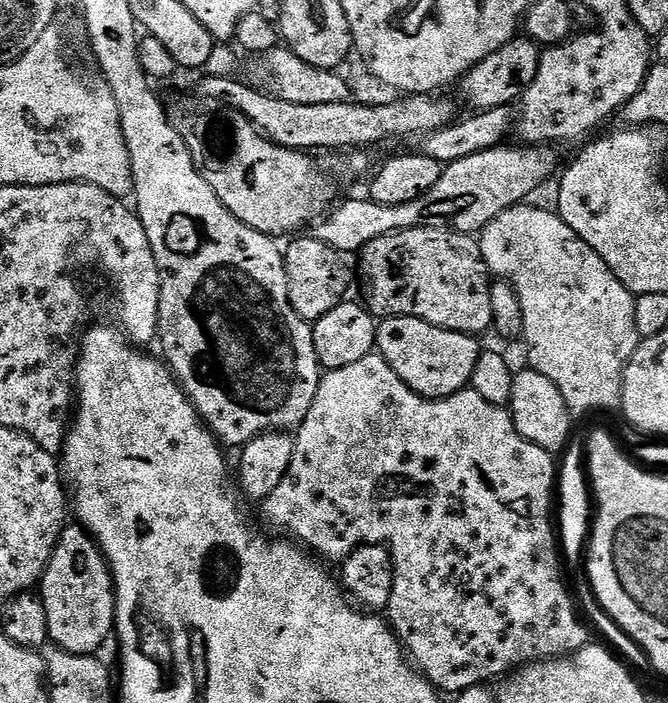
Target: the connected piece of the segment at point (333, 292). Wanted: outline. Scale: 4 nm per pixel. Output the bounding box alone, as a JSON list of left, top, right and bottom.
[283,235,348,322]

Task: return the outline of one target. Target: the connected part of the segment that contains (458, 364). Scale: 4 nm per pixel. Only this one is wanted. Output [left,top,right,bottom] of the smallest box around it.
[376,316,482,400]

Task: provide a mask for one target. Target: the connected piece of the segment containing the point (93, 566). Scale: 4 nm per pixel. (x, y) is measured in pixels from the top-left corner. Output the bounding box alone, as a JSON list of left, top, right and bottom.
[38,527,116,656]

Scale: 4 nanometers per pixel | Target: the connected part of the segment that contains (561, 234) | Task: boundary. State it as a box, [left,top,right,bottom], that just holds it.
[478,206,642,413]

